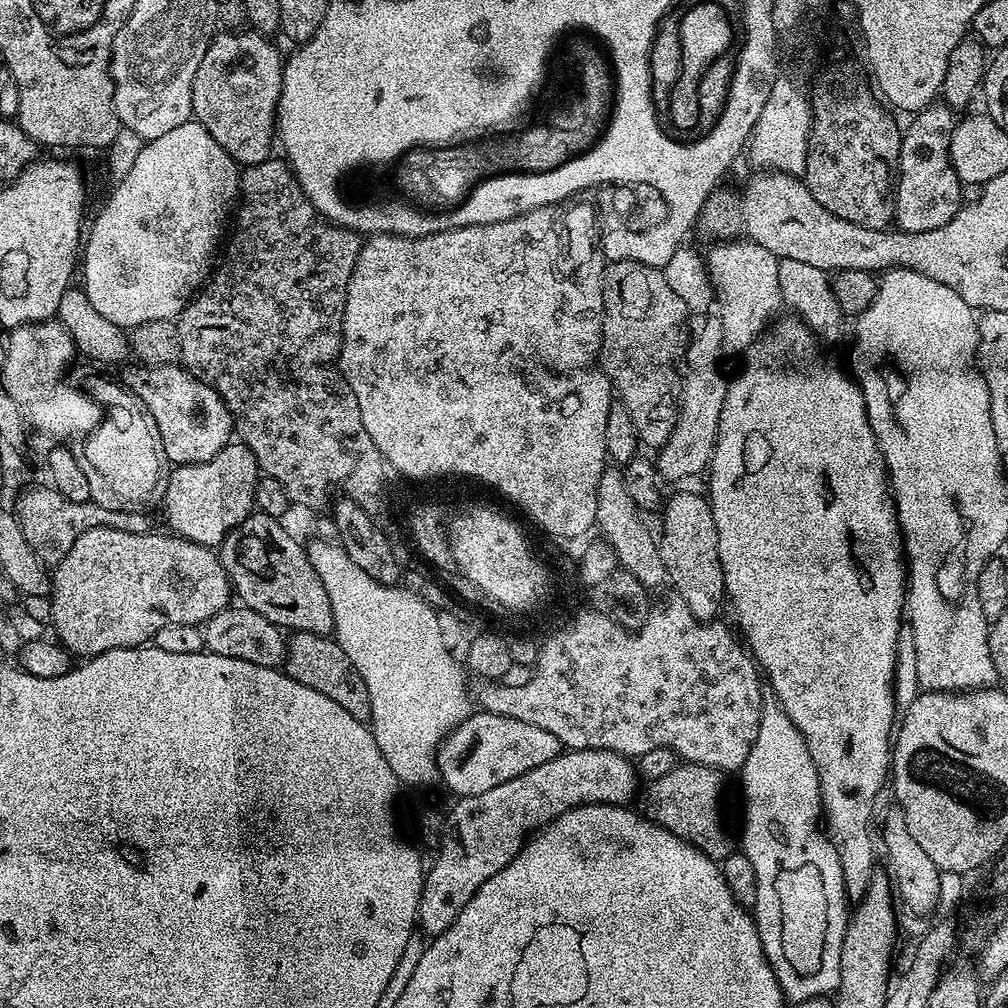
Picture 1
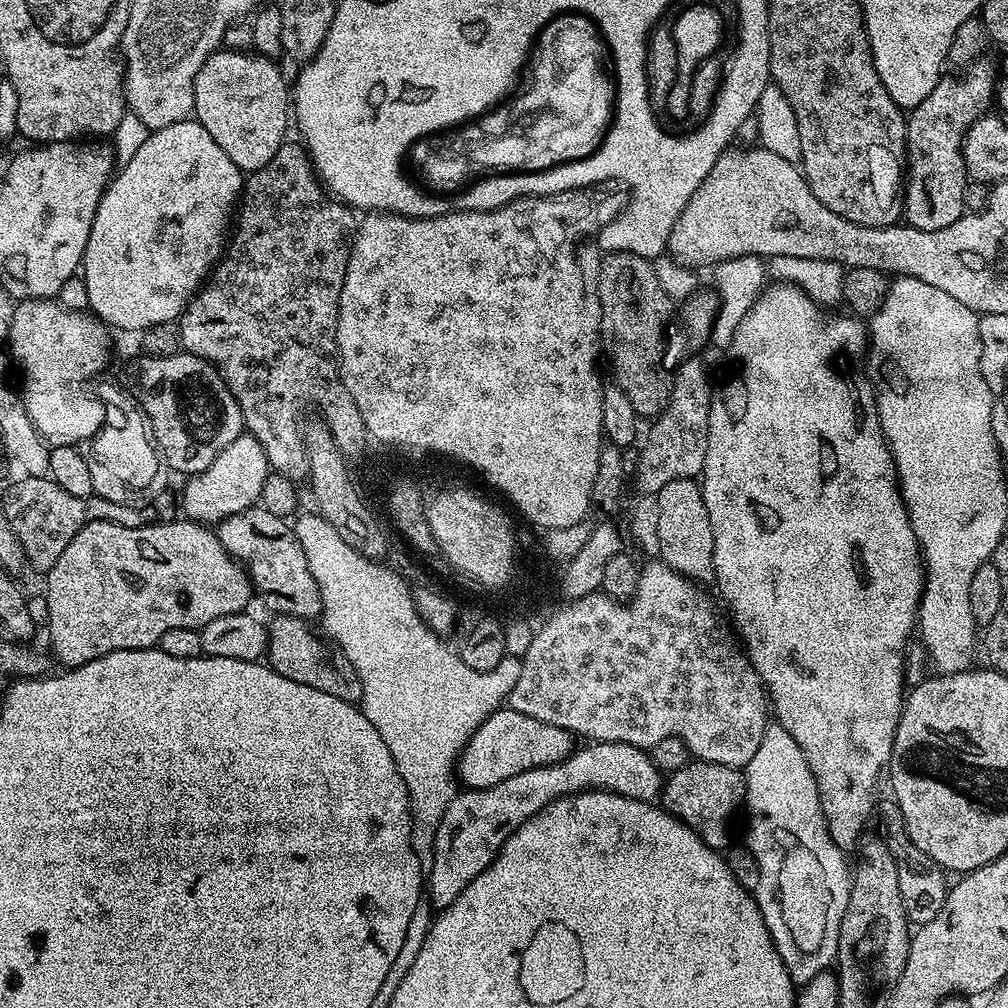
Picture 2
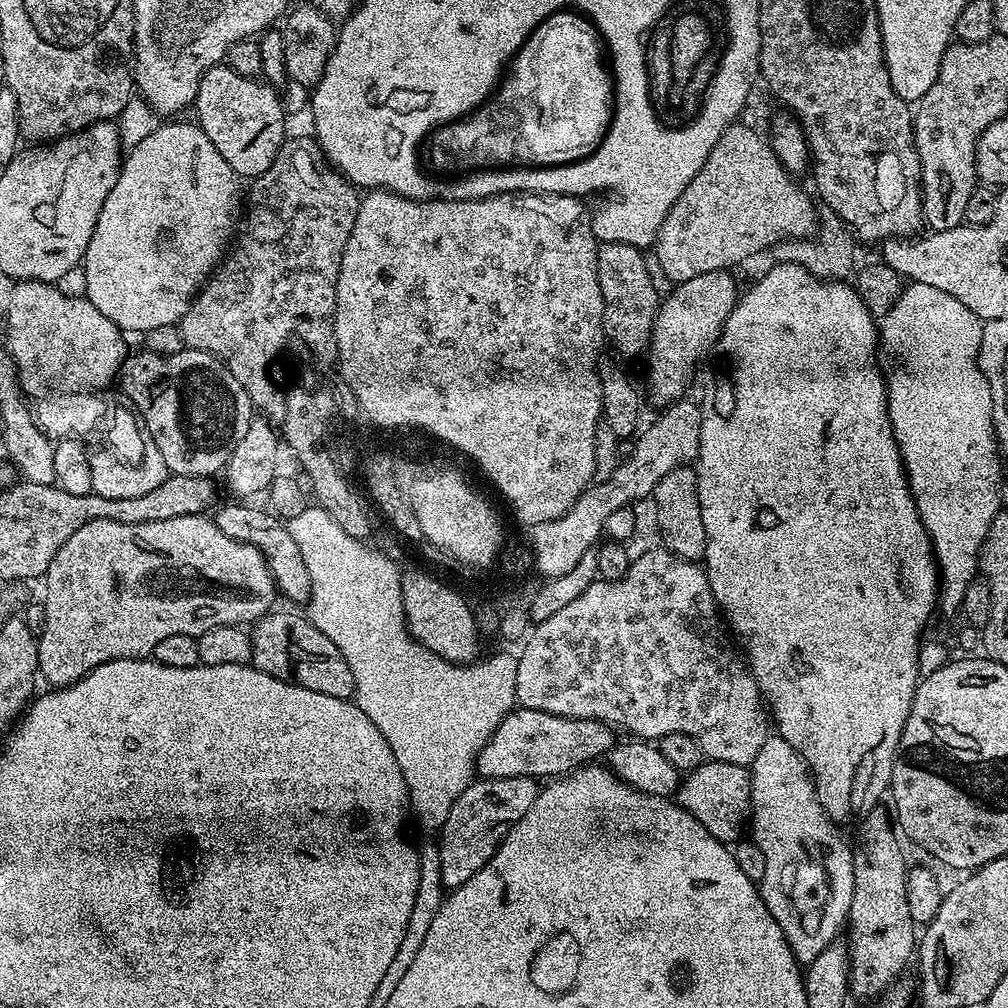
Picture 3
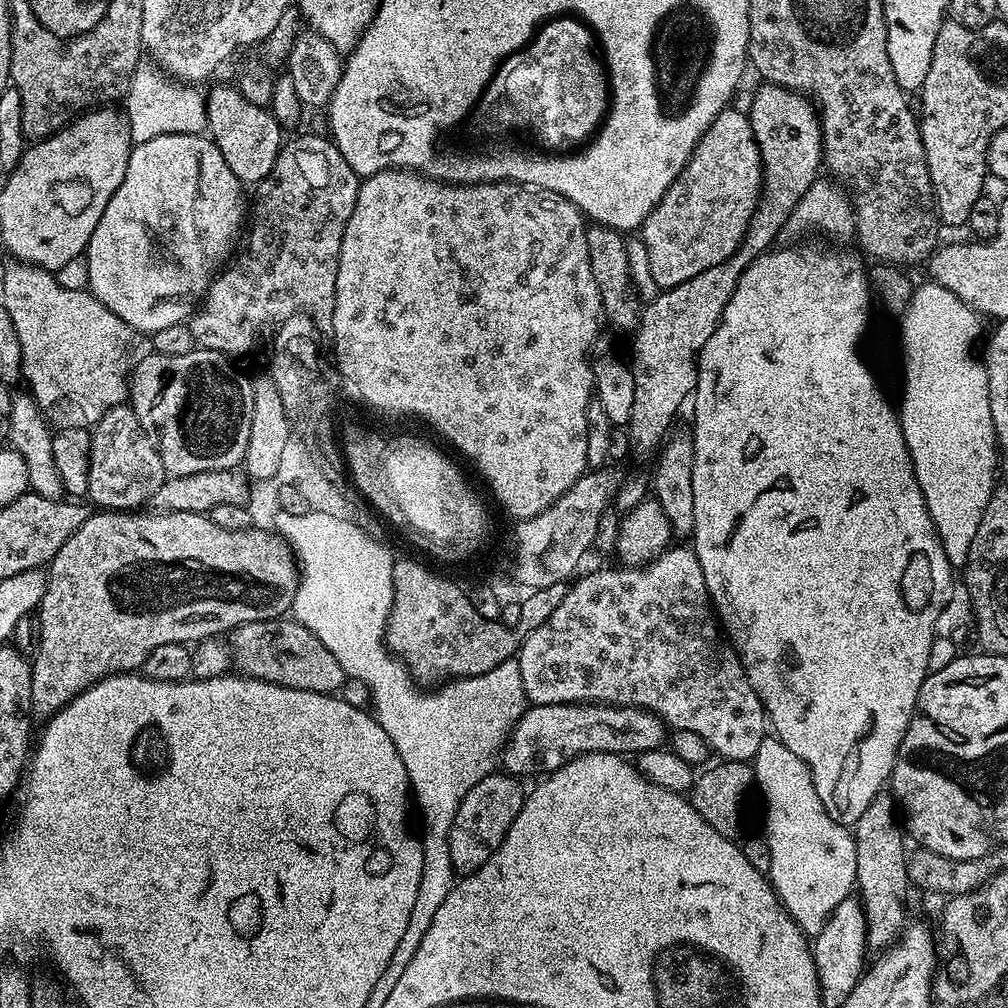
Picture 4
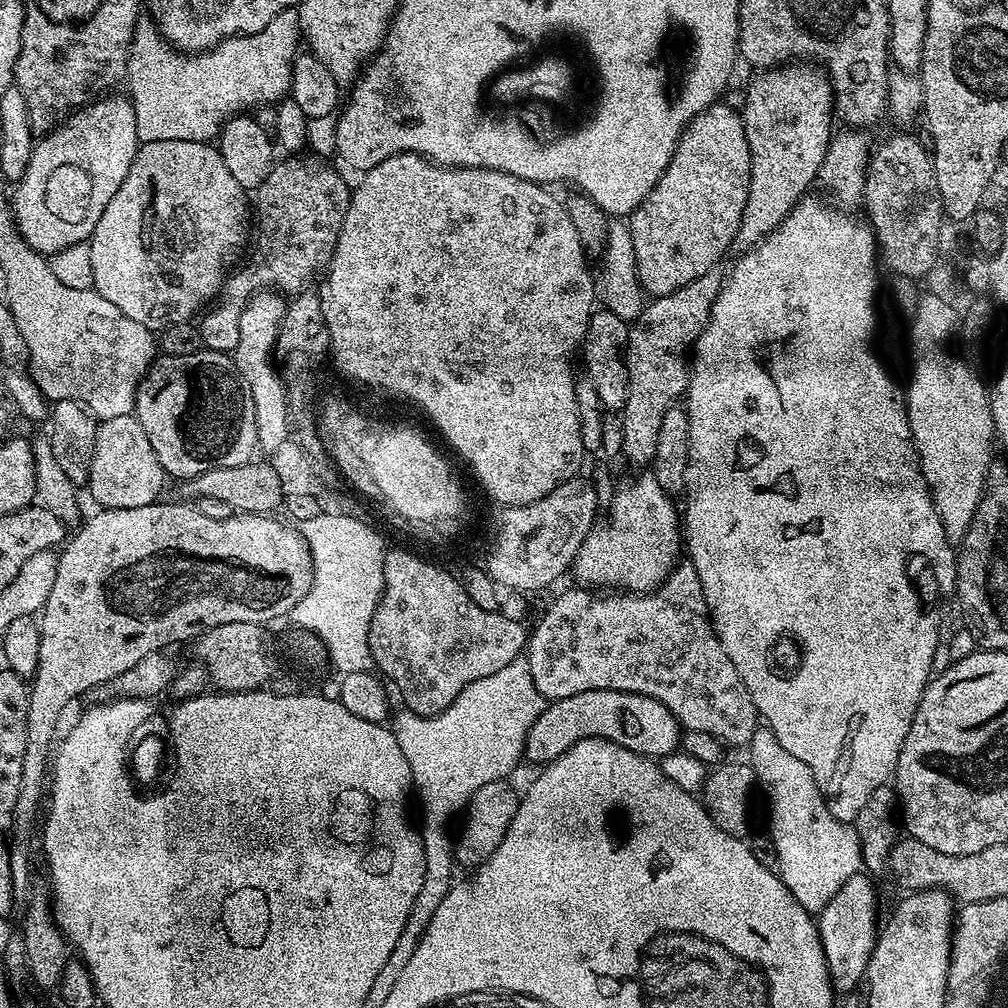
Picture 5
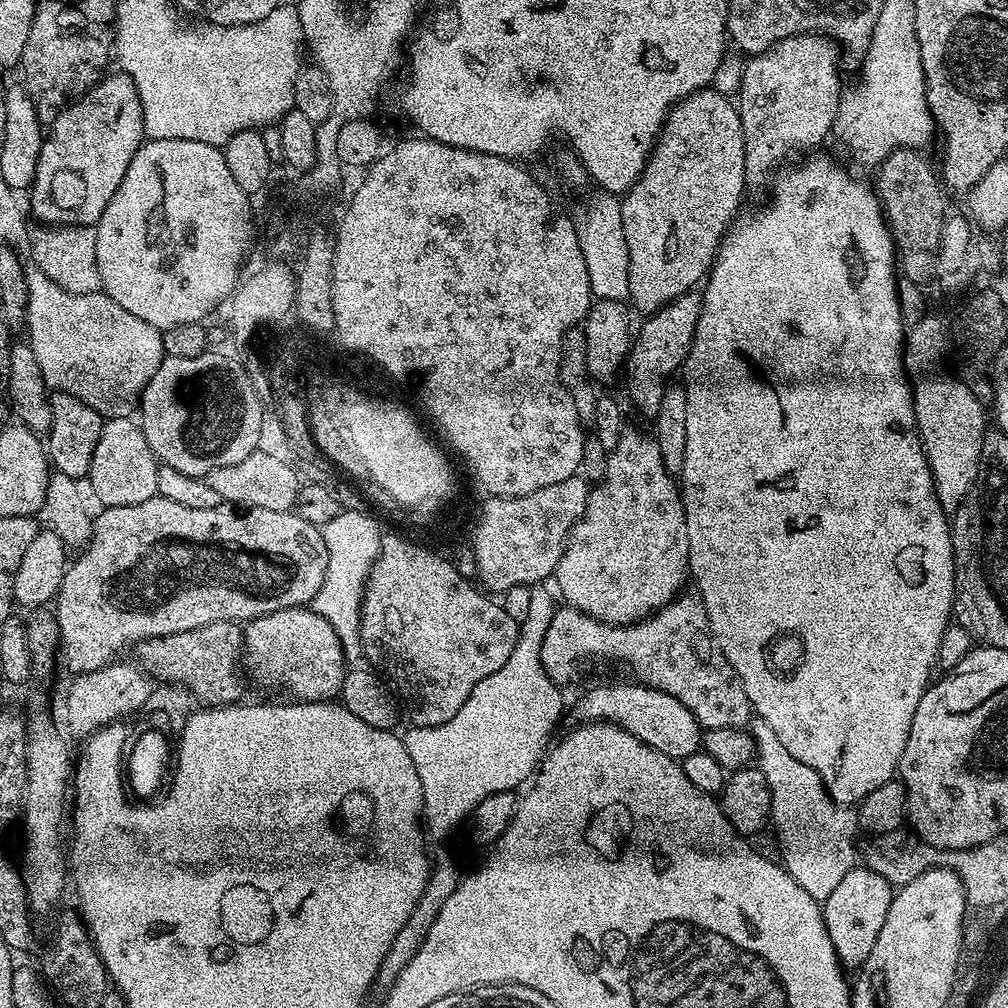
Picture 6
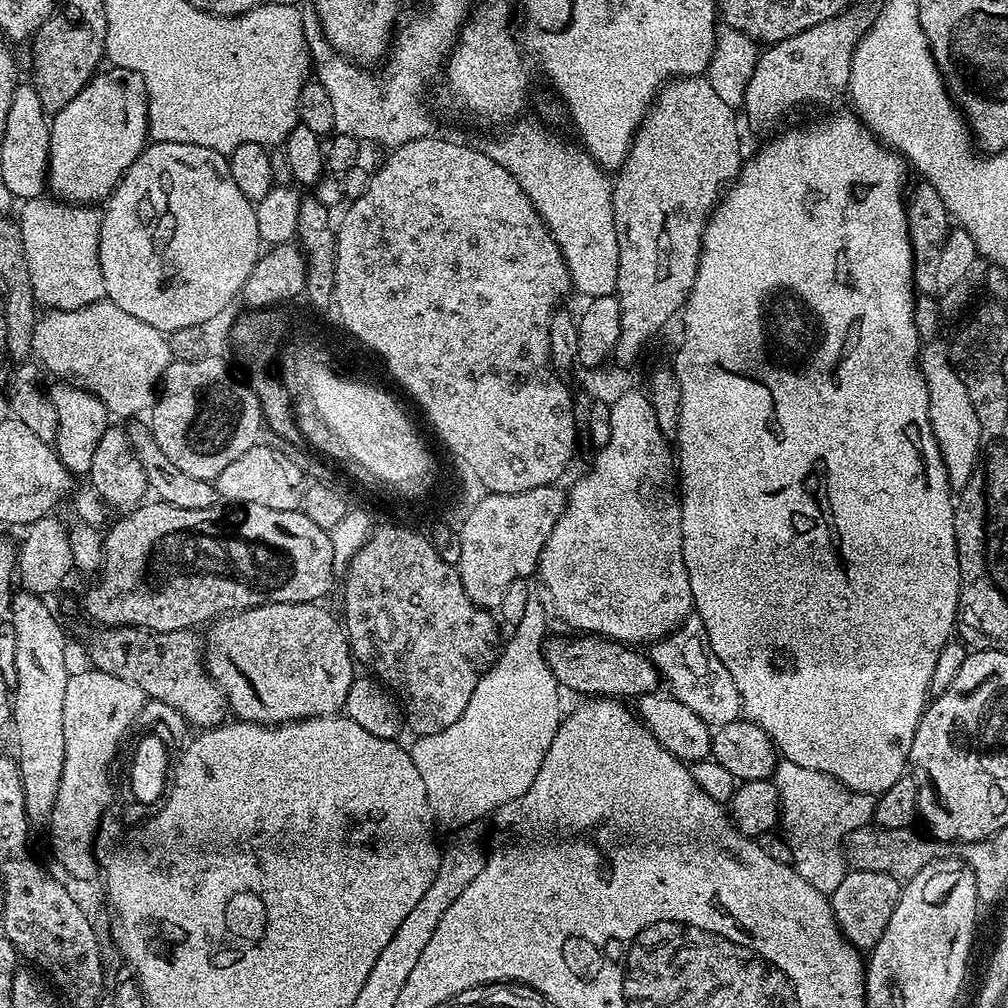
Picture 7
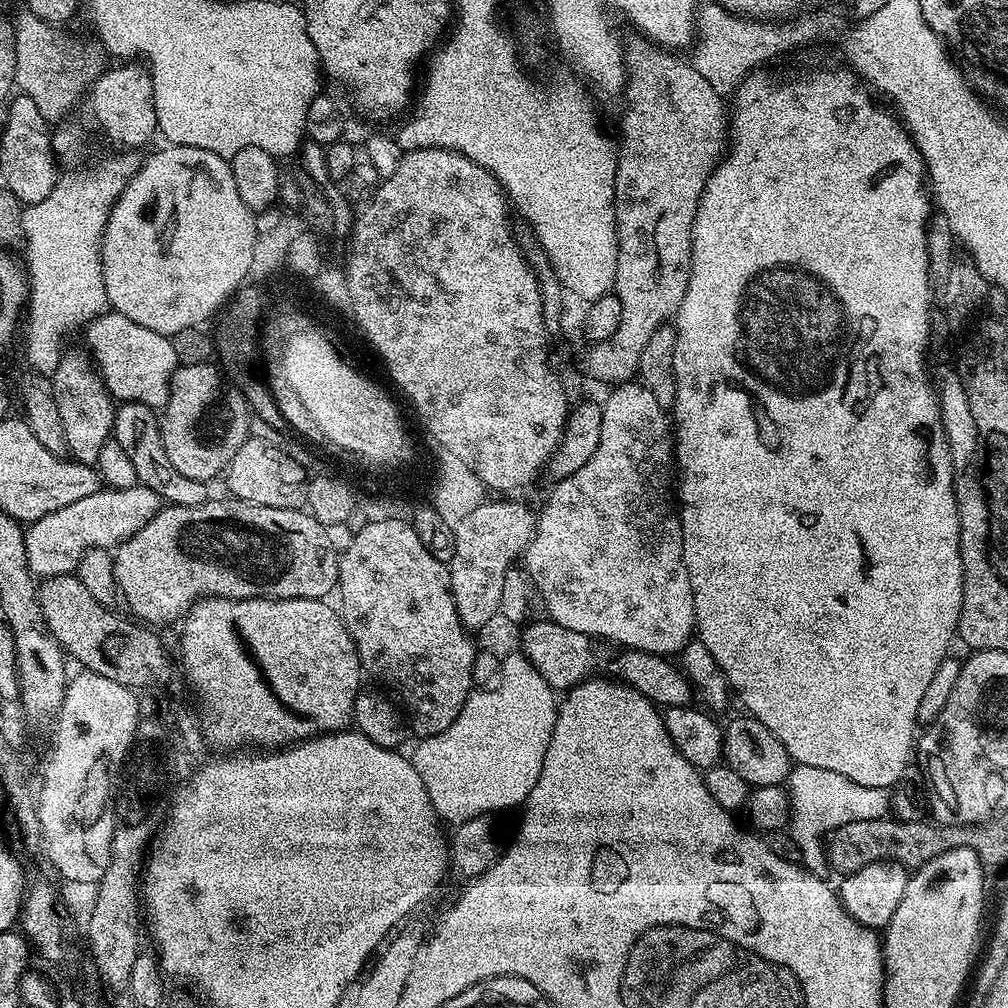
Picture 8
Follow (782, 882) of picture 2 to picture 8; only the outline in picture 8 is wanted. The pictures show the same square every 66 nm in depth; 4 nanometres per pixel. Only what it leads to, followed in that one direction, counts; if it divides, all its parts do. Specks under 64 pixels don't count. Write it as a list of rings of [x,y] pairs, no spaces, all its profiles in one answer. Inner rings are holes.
[[[796,764],[786,781],[788,806],[790,809],[790,835],[798,849],[803,867],[816,876],[829,871],[824,853],[824,842],[828,833],[846,822],[882,820],[889,815],[892,798],[889,789],[878,786],[858,786],[834,770],[822,770],[818,766]],[[804,859],[804,860],[803,860]]]

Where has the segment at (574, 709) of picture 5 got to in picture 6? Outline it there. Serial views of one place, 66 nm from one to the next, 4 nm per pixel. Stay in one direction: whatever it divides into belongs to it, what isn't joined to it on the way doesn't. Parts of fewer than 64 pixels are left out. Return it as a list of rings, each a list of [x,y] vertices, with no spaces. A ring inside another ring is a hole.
[[[600,684],[592,688],[576,704],[577,721],[611,722],[622,730],[634,734],[646,746],[666,754],[670,759],[683,762],[690,754],[701,751],[702,729],[699,722],[678,702],[657,688],[646,684]]]

